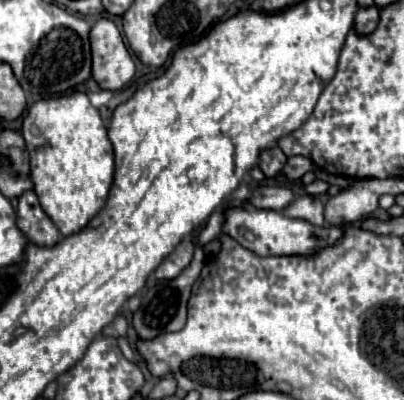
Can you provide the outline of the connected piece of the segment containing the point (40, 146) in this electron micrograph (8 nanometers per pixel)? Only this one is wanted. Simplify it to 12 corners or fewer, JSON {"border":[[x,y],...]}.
{"border":[[84,92],[38,100],[22,136],[62,236],[104,206],[114,152]]}

